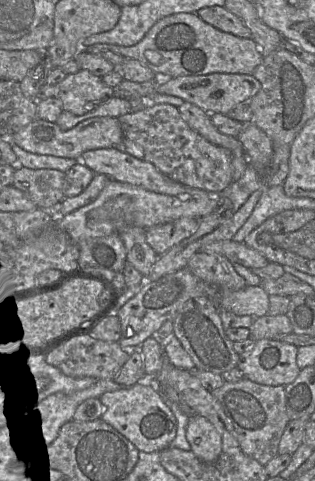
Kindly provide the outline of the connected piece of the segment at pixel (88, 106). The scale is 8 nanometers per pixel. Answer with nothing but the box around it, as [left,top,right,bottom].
[57,69,114,116]

